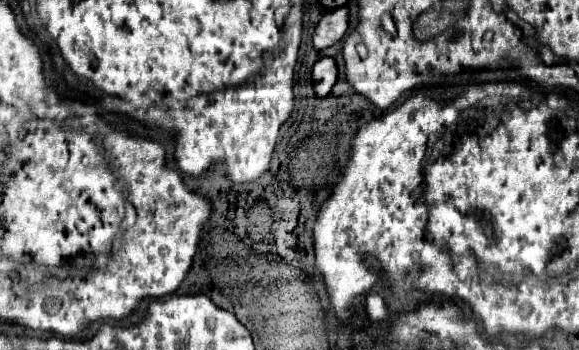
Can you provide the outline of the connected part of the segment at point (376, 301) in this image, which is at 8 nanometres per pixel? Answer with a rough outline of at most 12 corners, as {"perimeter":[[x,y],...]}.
{"perimeter":[[369,292],[366,296],[367,313],[373,321],[389,317],[383,297]]}

